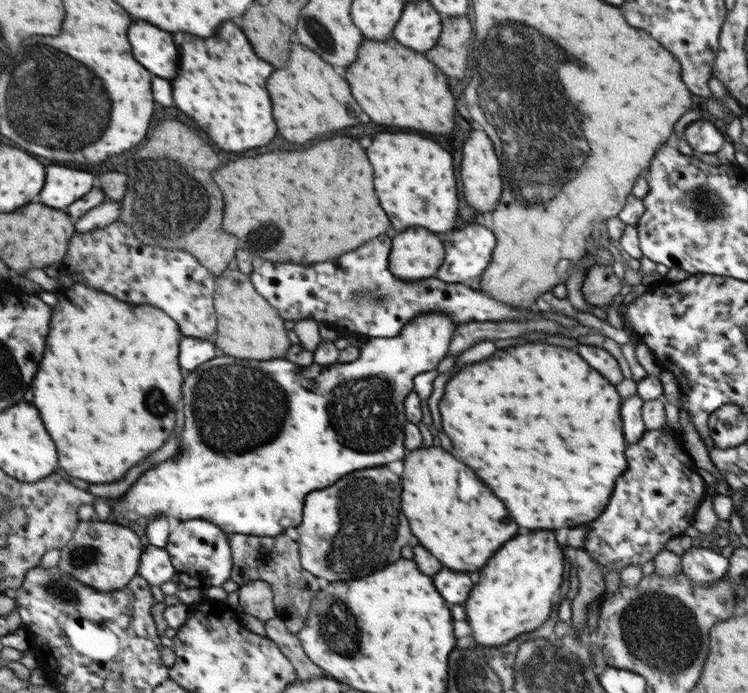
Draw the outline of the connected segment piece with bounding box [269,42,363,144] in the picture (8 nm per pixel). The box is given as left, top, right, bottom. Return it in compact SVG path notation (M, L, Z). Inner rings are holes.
M296 42L291 50L289 64L293 72L277 70L269 82L269 90L271 90L269 94L275 98L273 118L279 122L277 128L287 140L303 144L329 130L359 124L359 116L363 112L351 98L347 82L339 74L335 74L335 70L329 64L325 64L315 52L303 48L303 45ZM293 76L295 76L295 82L293 82ZM293 96L295 96L295 102L293 102Z

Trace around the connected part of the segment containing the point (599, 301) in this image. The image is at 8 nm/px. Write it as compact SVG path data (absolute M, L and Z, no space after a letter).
M591 265L584 273L581 294L589 305L609 305L613 296L619 292L619 278L613 274L611 265Z

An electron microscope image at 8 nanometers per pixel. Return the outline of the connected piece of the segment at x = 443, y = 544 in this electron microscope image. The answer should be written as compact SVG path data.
M439 446L417 448L411 450L403 462L403 510L407 510L407 518L411 518L411 530L415 530L415 538L419 544L431 552L445 568L459 570L459 572L473 572L479 570L485 560L507 540L517 534L517 524L509 518L505 506L499 498L491 494L491 490L475 478L475 474L447 454Z

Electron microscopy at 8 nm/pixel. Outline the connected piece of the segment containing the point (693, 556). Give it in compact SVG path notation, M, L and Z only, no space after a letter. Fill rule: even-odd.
M704 543L699 547L689 547L680 556L680 563L681 572L690 579L693 586L707 586L724 577L728 558Z

